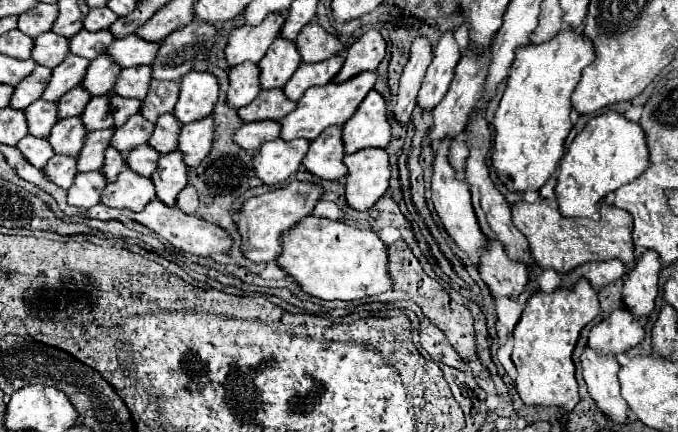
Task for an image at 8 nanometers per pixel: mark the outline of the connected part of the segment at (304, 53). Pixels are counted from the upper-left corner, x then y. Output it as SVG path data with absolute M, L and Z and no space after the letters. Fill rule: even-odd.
M315 21L307 23L299 31L295 45L297 45L297 51L299 51L303 63L319 63L345 49L337 37L325 33Z

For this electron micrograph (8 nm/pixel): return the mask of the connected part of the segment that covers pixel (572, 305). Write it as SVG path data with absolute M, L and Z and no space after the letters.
M575 283L571 291L563 291L561 287L555 293L533 293L529 301L525 303L523 315L513 331L513 353L511 361L517 367L517 379L515 389L525 405L535 407L563 407L565 411L573 411L573 407L579 403L577 395L577 381L575 381L575 365L571 361L573 349L577 345L581 329L593 321L599 315L599 301L597 293L589 283Z

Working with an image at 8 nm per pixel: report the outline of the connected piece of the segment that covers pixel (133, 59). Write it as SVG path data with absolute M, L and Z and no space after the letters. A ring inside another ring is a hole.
M127 35L121 39L115 39L107 47L107 55L117 63L119 67L137 67L137 65L149 65L151 59L155 59L155 51L159 49L159 43L147 43L139 39L137 35Z

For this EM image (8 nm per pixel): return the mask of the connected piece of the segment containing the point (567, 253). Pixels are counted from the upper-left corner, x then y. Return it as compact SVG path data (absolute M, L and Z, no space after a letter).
M537 199L535 203L519 201L513 207L513 223L527 237L531 245L531 255L541 269L553 269L559 273L569 273L571 269L591 263L619 259L625 263L627 273L635 267L635 247L631 243L631 215L619 211L615 205L601 203L601 219L567 219L559 213L557 201Z

